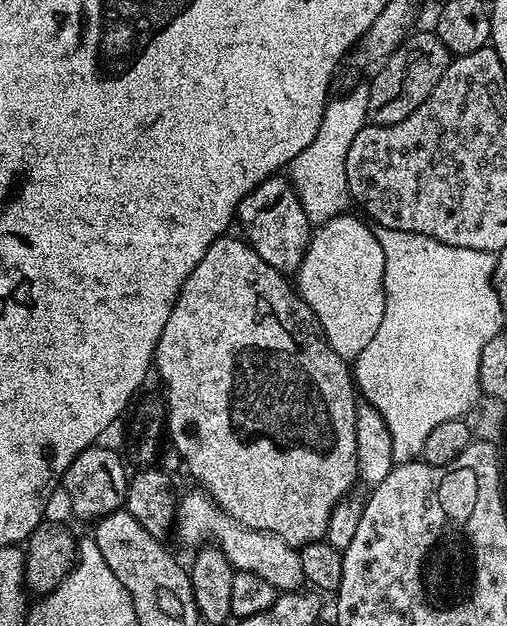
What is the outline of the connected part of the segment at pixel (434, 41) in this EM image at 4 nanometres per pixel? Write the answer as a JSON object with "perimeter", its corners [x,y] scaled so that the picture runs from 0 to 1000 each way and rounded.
{"perimeter":[[[848,46],[830,48],[805,54],[765,93],[753,94],[750,105],[755,107],[742,115],[740,126],[728,131],[724,187],[738,200],[765,201],[799,192],[799,185],[838,166],[846,147],[862,141],[862,128],[878,121],[878,109],[893,89],[858,53]]]}

